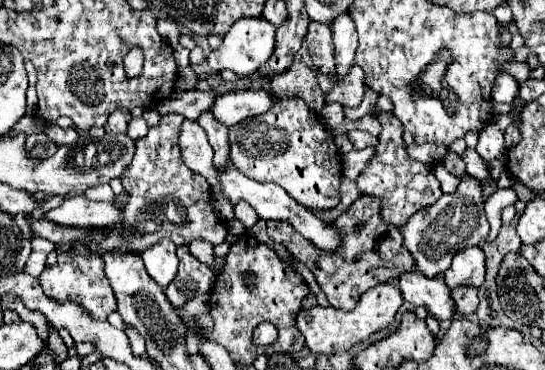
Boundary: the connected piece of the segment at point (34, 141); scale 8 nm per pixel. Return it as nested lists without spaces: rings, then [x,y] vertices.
[[[43,131],[41,133],[33,133],[27,137],[25,141],[25,151],[31,159],[37,159],[37,161],[43,161],[47,157],[51,157],[55,151],[57,151],[57,143],[51,141]]]

